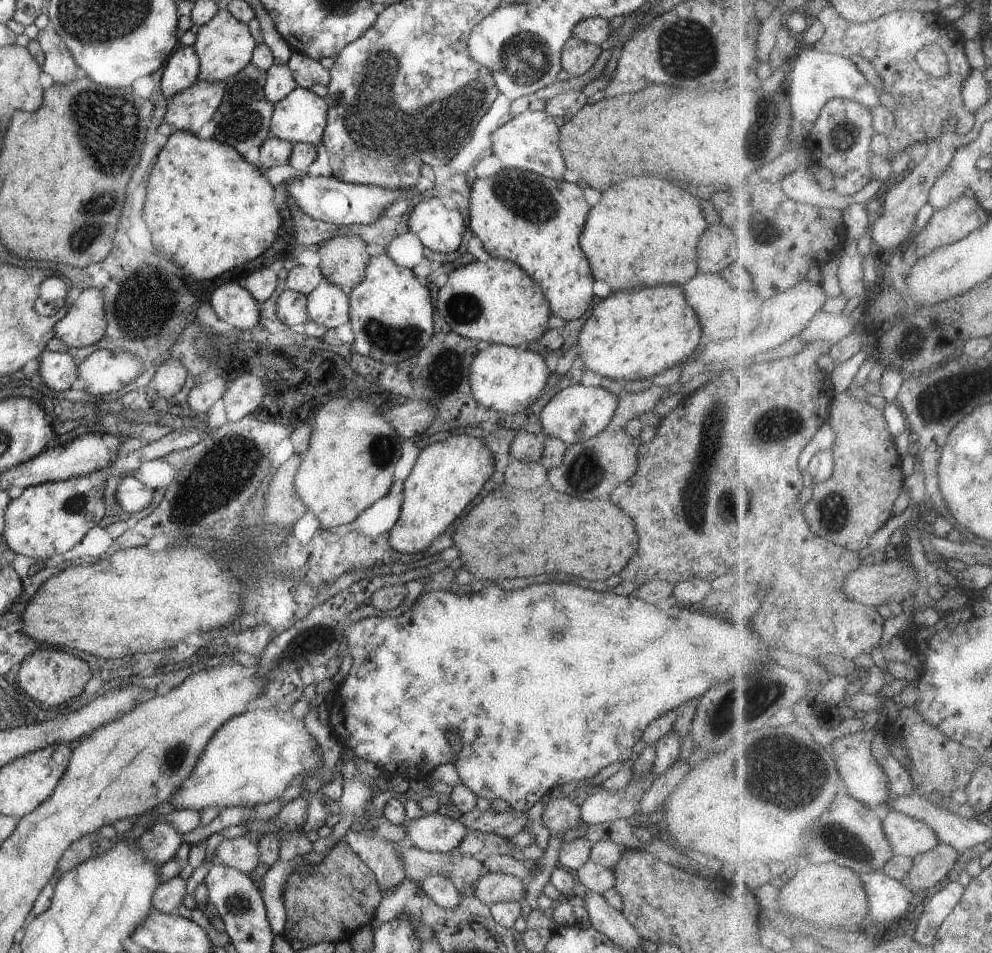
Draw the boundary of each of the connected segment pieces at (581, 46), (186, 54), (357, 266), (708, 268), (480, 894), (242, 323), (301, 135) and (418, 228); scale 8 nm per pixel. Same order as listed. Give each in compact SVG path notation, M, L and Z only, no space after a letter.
M570 37L561 54L561 68L570 74L571 78L582 76L589 72L602 54L599 45L591 45L574 37Z
M193 46L178 48L164 63L164 73L160 82L161 91L167 98L175 97L199 80L199 58Z
M338 235L320 244L319 267L324 280L338 285L346 294L355 287L365 275L371 256L367 253L367 244L358 235Z
M712 223L702 233L697 246L697 270L703 273L719 273L728 264L725 253L733 232L720 223Z
M487 872L473 886L475 895L489 906L506 901L523 903L527 898L525 884L517 876Z
M226 282L218 286L212 292L210 304L220 320L232 324L238 330L252 328L260 320L260 304L236 282Z
M297 86L274 105L269 126L271 134L292 144L323 144L328 109L325 97Z
M436 196L416 204L407 228L432 252L448 254L460 248L466 224L459 210L448 209Z

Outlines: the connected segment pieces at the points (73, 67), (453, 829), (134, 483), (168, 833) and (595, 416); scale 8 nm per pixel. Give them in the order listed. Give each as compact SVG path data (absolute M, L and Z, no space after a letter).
M52 26L39 30L37 41L45 58L41 69L50 74L54 82L64 84L80 76L73 54Z
M439 813L405 820L402 825L412 846L435 853L452 853L468 831L458 819Z
M124 477L117 486L116 502L122 506L124 512L140 512L144 510L156 492L147 488L135 477Z
M168 823L155 824L145 830L137 839L135 846L153 863L164 865L172 860L182 842L181 833Z
M580 383L565 387L549 400L540 412L542 434L559 438L564 446L584 442L610 424L618 403L619 397L605 388Z

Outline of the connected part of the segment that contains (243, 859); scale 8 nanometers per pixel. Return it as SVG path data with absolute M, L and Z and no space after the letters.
M248 836L224 839L215 848L214 864L234 867L240 872L249 874L258 866L258 843Z

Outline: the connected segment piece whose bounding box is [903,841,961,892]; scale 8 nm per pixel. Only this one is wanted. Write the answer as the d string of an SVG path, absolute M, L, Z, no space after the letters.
M953 841L950 844L941 842L934 850L915 858L915 865L903 883L914 892L928 890L928 888L934 888L936 891L948 881L948 873L958 864L960 853L961 849L956 847Z

